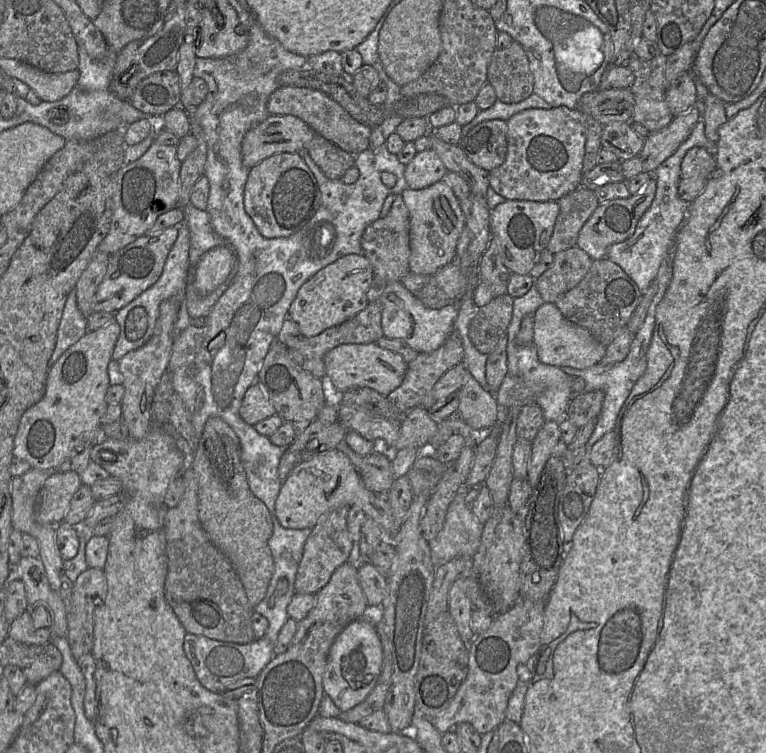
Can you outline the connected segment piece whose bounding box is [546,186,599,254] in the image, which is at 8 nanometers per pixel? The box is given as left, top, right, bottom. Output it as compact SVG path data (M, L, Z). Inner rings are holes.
M579 186L558 201L559 212L546 249L552 254L576 246L578 234L599 205L594 191Z

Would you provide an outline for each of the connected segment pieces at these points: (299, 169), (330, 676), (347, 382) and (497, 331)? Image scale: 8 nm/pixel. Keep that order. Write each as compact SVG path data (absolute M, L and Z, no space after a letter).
M299 153L275 154L249 170L244 208L265 238L289 237L297 233L315 215L320 204L318 183Z
M357 619L347 625L335 639L323 675L323 688L342 711L349 711L362 703L377 683L383 663L380 637L368 619Z
M376 343L339 345L325 354L324 364L325 382L335 397L360 387L370 388L386 397L400 386L408 368L400 354L382 349Z
M507 293L478 308L469 324L469 337L480 353L487 356L495 349L499 339L507 332L512 311L513 298Z

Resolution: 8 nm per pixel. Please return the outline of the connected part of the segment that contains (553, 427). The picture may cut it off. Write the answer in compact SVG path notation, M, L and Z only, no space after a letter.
M545 421L532 441L531 457L528 465L528 482L532 487L537 484L545 463L551 457L564 457L567 445L561 436L558 422Z

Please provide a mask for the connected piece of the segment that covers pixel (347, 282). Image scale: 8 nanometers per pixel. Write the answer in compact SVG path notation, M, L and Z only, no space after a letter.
M343 256L319 270L300 287L288 310L288 318L298 324L304 337L317 336L353 318L367 307L367 292L372 280L373 269L366 256Z

